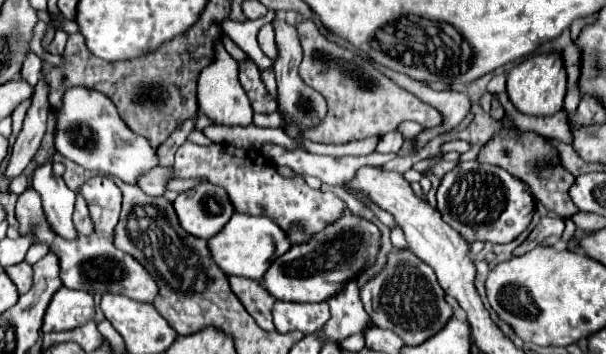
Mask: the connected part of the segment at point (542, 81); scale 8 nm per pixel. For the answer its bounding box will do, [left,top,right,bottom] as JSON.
[507,54,567,116]

